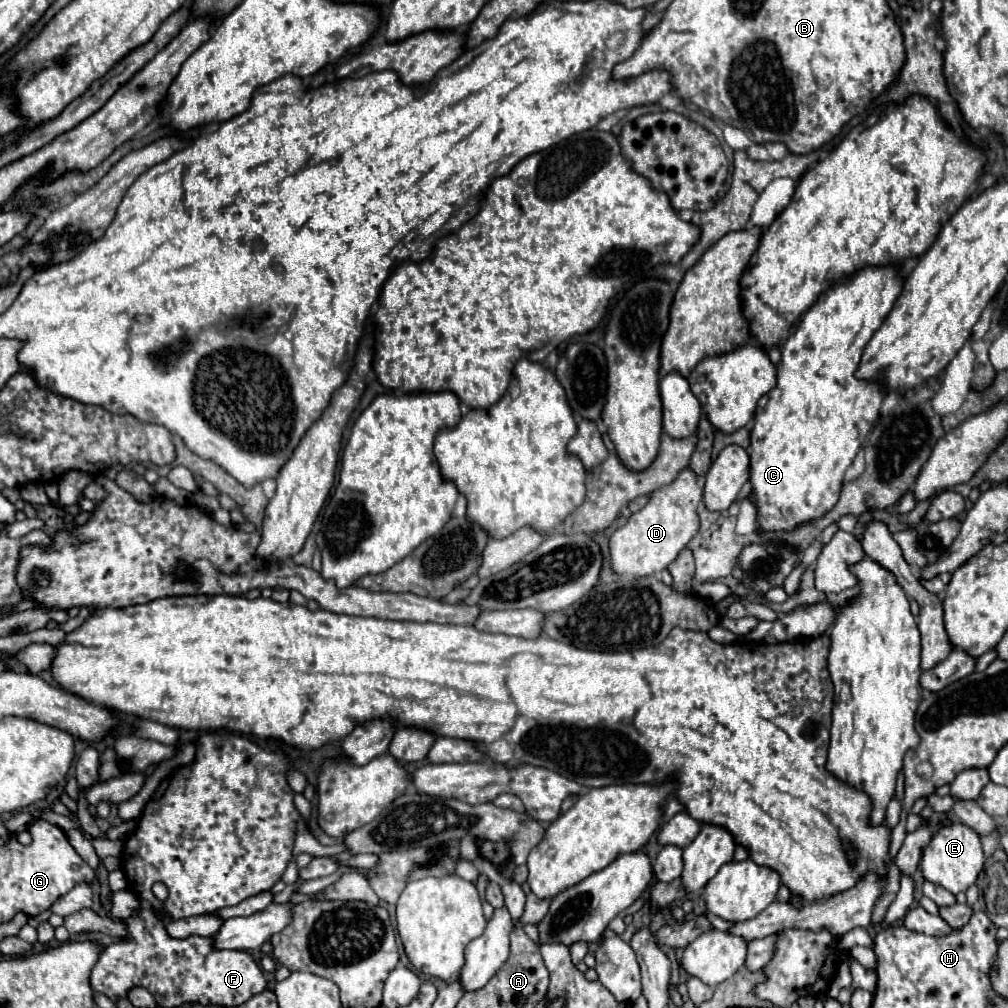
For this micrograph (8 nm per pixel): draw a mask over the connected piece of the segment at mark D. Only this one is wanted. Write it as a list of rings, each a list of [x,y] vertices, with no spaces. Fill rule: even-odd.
[[[685,469],[677,475],[677,479],[655,491],[649,503],[629,517],[629,521],[619,527],[609,537],[609,555],[611,569],[615,575],[631,575],[631,577],[647,577],[657,571],[663,571],[677,559],[681,549],[693,539],[699,531],[697,505],[703,499],[703,479],[699,479],[691,469]]]

